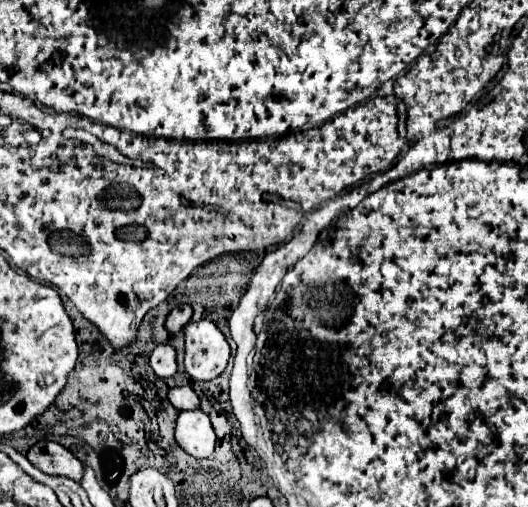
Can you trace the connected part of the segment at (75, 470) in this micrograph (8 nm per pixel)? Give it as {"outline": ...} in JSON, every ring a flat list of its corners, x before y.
{"outline":[[37,442,29,452,27,458,33,466,37,466,41,472,47,472,51,476,67,476,75,482,83,480,83,464,77,460,67,448,63,448,57,442]]}

